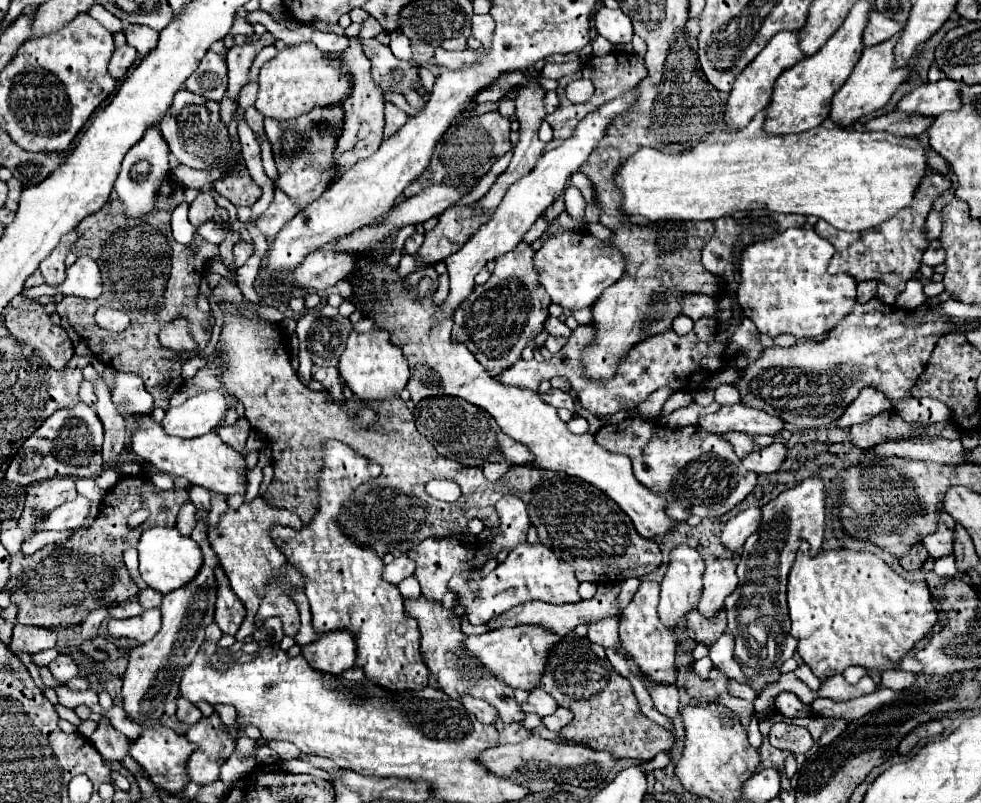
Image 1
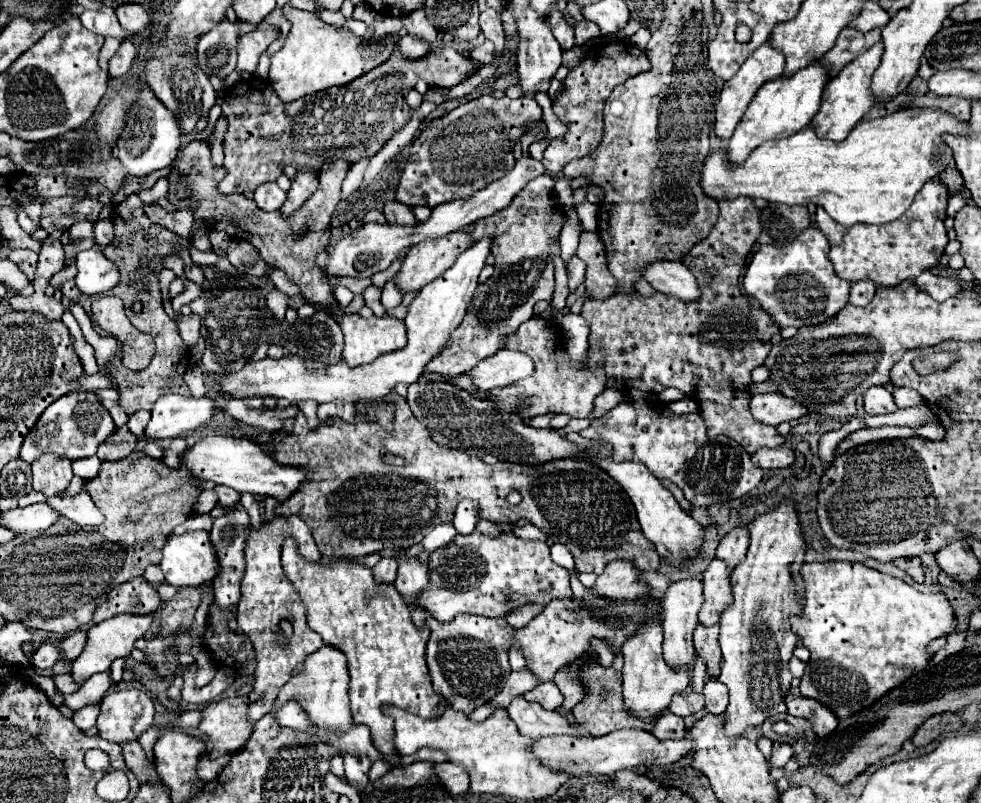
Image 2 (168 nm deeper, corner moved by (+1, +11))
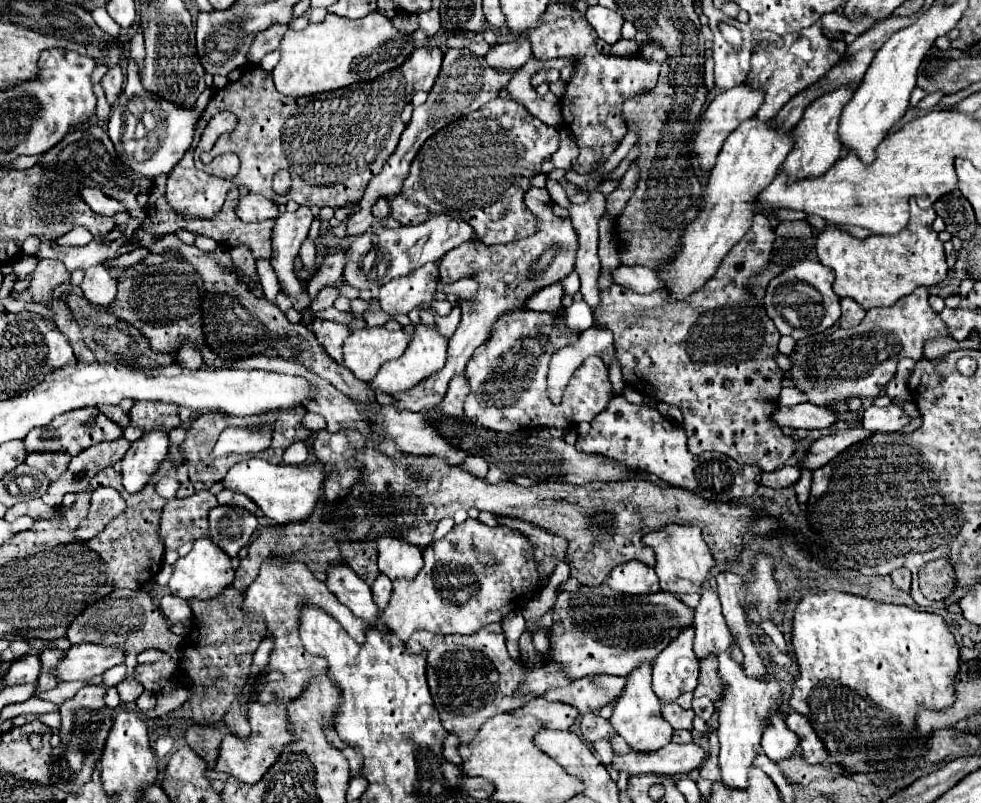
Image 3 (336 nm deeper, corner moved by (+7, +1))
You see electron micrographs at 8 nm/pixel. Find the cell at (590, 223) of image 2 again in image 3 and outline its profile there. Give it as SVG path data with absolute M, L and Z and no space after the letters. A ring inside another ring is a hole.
M548 179L548 183L546 183L546 189L548 189L548 193L550 193L550 197L552 197L552 201L556 203L556 205L560 205L560 207L570 207L570 201L568 201L568 197L566 197L566 191L564 191L564 187L558 183L558 181L554 181L554 179Z

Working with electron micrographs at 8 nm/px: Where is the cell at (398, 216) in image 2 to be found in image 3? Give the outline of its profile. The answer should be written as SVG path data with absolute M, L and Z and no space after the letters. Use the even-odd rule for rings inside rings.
M378 199L376 205L372 207L372 215L374 215L378 221L386 219L386 217L390 215L390 203L388 203L388 199Z

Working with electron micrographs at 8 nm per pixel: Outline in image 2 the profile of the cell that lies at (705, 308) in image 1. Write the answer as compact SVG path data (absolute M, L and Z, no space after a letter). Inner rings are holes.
M658 261L656 265L648 265L644 271L644 279L662 295L678 297L684 303L692 303L700 299L700 285L692 271L680 261Z

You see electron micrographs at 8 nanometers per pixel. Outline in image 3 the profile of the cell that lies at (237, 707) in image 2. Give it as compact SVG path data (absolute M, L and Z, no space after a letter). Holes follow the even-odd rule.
M252 703L248 711L248 721L250 727L256 729L248 741L238 739L236 735L224 735L222 745L220 745L220 757L214 767L214 771L228 773L248 785L256 785L266 771L276 763L280 753L284 751L286 745L292 743L292 733L290 733L290 723L288 723L288 711L286 705L262 705L262 703Z

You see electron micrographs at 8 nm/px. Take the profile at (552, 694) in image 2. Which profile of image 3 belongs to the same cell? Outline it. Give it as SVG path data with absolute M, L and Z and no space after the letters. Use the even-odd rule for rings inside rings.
M544 697L532 699L526 707L512 711L510 715L522 717L522 715L534 715L538 717L546 729L556 729L556 731L566 731L572 727L572 723L578 719L578 709L560 703L560 701L546 701Z

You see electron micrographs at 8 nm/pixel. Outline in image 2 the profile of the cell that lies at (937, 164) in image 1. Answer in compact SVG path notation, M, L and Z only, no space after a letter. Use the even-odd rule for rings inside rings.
M950 165L950 167L946 167L940 175L938 175L938 179L948 187L948 191L950 191L950 195L954 195L954 193L960 193L960 189L964 187L962 185L962 175L960 175L960 171L954 167L954 165Z

